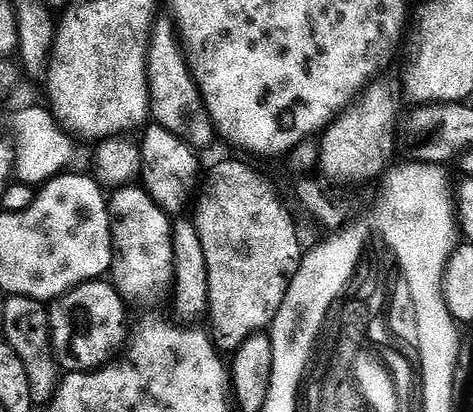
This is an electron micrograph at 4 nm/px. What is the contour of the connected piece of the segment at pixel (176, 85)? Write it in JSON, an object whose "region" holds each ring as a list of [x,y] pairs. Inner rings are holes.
{"region":[[[160,19],[155,22],[152,43],[148,47],[148,100],[151,120],[193,150],[208,149],[218,141],[216,126],[212,124],[212,118],[204,108],[204,100],[188,68],[178,35],[173,26],[165,21]]]}

